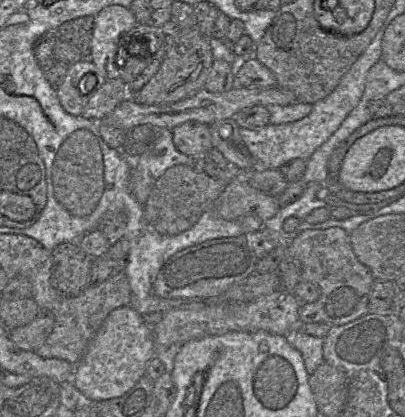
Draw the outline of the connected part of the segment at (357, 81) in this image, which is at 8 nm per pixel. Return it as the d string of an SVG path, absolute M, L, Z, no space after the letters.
M381 27L379 29L372 42L352 64L352 66L342 77L336 88L327 96L314 103L311 112L307 116L298 121L287 124L267 124L263 127L255 129L239 127L240 136L242 137L253 158L253 167L249 169L279 170L279 168L283 164L292 159L299 158L307 160L317 148L319 148L325 141L328 140L328 138L339 128L339 126L346 119L346 117L360 102L365 90L366 77L369 70L380 59L382 59L382 38L384 36L386 28L387 27Z

